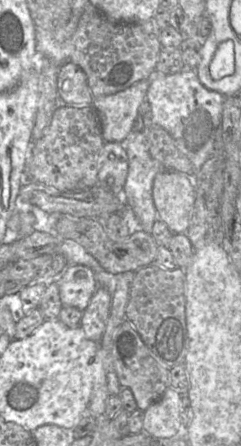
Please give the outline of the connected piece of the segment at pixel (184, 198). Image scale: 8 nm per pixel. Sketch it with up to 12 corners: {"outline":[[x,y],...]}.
{"outline":[[159,172],[152,196],[158,220],[186,233],[194,175]]}

